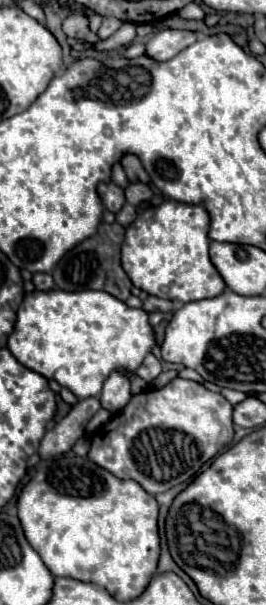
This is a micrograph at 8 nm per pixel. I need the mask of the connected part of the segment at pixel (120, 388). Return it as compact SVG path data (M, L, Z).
M114 372L102 386L100 404L108 412L116 412L128 404L132 398L130 394L130 380L126 372Z

